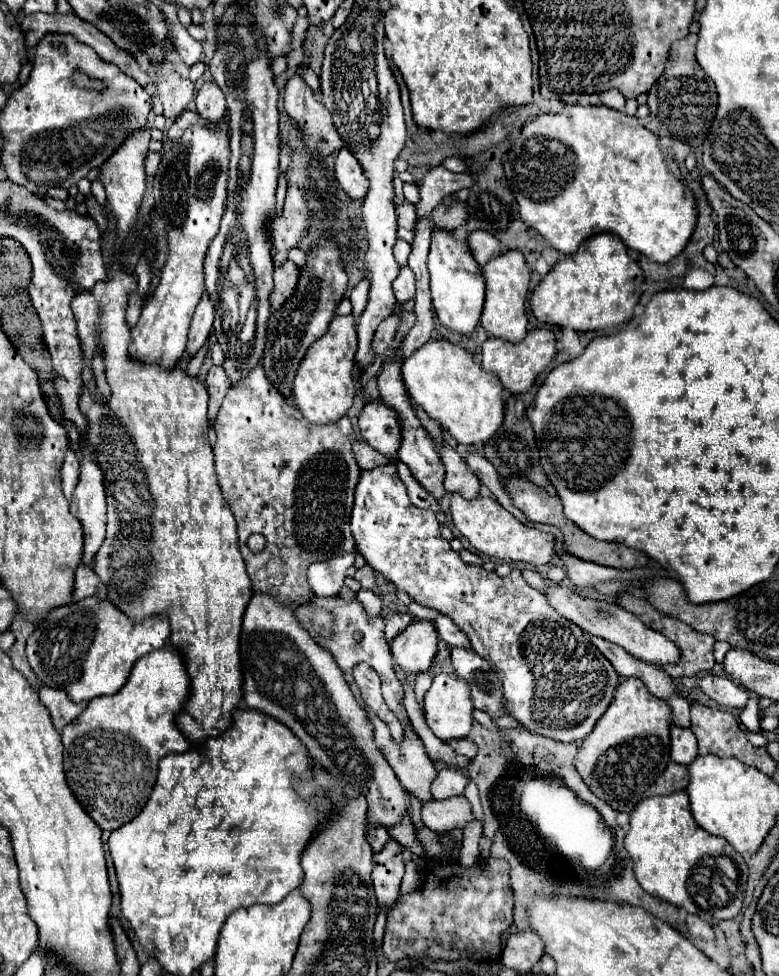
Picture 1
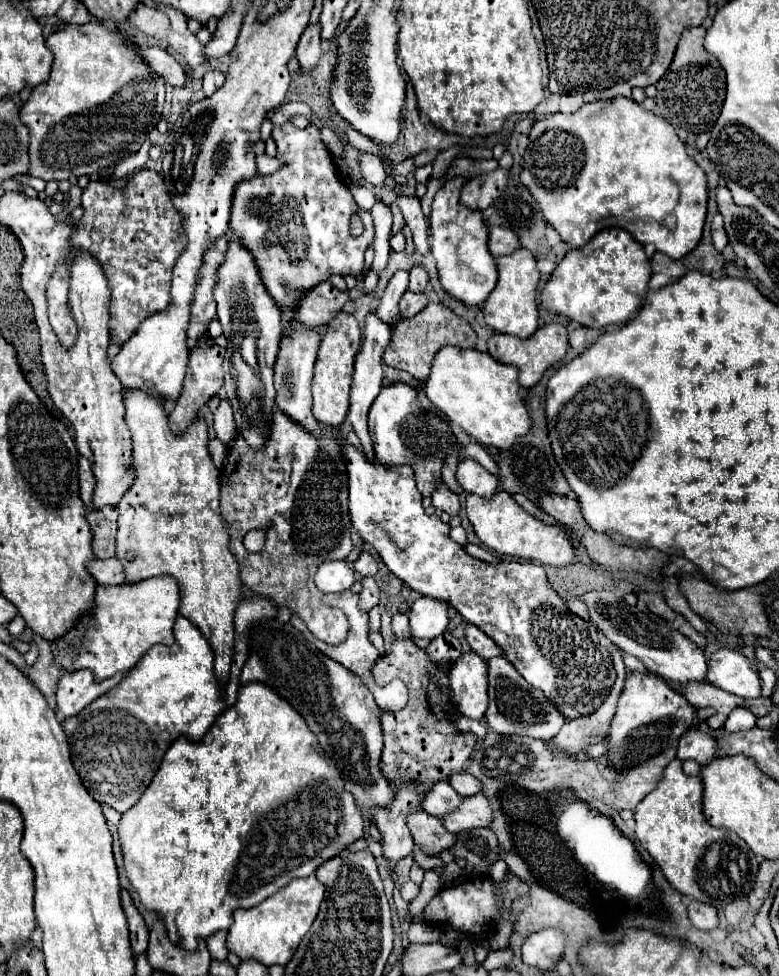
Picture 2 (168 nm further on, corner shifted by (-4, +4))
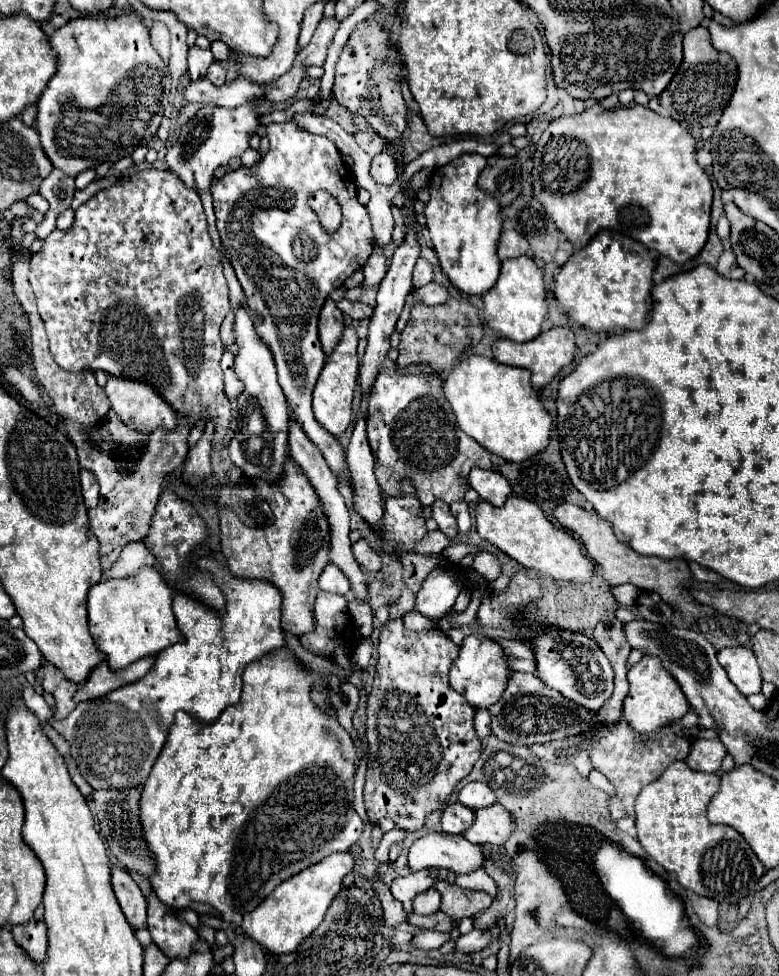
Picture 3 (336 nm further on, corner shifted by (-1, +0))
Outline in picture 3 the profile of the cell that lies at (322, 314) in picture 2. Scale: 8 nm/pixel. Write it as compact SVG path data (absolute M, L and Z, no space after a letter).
M329 298L325 306L321 308L321 318L319 318L319 336L323 344L323 352L329 356L333 348L337 346L337 340L341 340L341 330L345 328L343 314L335 306L335 302Z

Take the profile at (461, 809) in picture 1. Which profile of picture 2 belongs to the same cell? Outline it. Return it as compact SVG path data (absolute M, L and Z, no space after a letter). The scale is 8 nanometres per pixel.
M474 794L474 796L462 798L460 806L442 818L444 828L452 834L462 832L462 830L480 828L480 826L486 828L490 822L492 822L492 810L490 810L484 794Z

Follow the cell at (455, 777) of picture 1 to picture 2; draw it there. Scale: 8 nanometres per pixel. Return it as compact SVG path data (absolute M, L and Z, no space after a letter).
M456 772L456 774L452 774L450 778L448 778L448 782L450 782L450 786L464 798L464 796L474 796L474 794L478 794L482 788L480 788L480 780L478 778L474 778L472 774L468 774L468 772Z

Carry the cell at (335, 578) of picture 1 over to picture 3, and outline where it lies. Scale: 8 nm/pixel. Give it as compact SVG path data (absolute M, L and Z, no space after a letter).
M327 564L325 570L319 576L319 588L325 592L335 592L335 594L347 594L351 590L351 584L347 580L347 576L335 566L335 564Z

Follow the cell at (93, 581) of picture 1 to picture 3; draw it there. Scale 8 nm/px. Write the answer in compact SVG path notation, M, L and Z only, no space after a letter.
M133 542L127 544L119 556L119 560L115 562L115 566L111 570L107 570L103 574L103 578L127 578L133 576L141 566L153 566L155 564L155 556L145 548L143 542Z

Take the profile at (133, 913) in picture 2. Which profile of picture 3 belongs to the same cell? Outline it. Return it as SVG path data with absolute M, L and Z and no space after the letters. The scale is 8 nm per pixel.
M111 866L111 884L127 922L135 930L143 928L147 924L147 902L137 882L129 876L127 870Z

